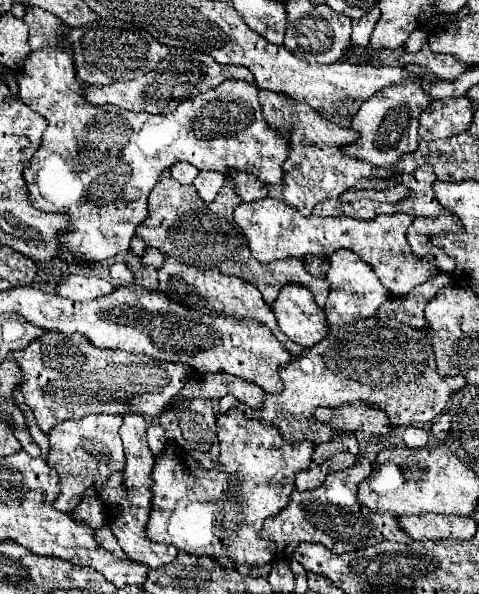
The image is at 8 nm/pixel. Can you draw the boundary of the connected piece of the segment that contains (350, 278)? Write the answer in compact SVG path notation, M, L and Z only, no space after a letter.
M339 249L329 257L329 271L325 279L331 283L329 297L325 303L327 327L355 323L359 319L369 319L389 299L387 289L377 281L373 269L369 269L369 265L349 249Z

